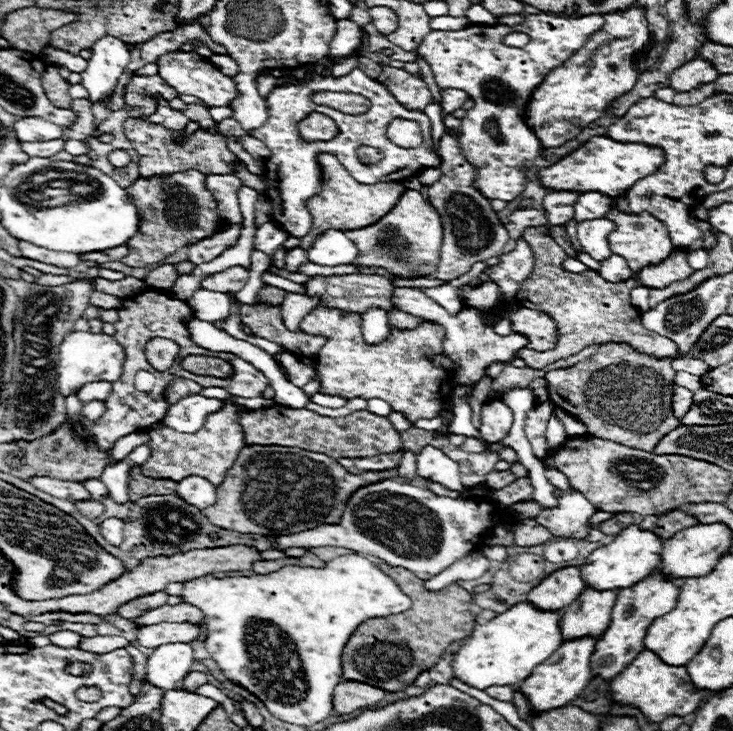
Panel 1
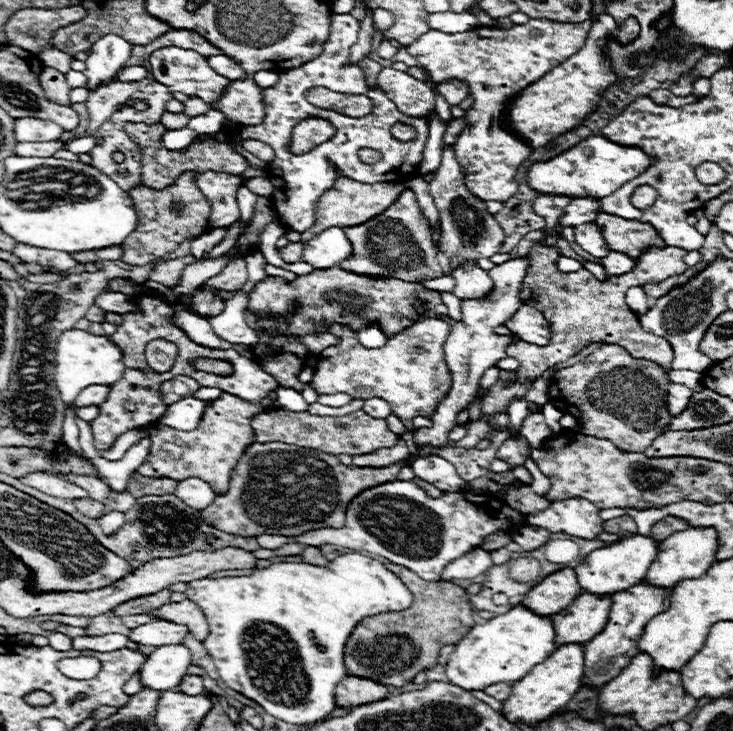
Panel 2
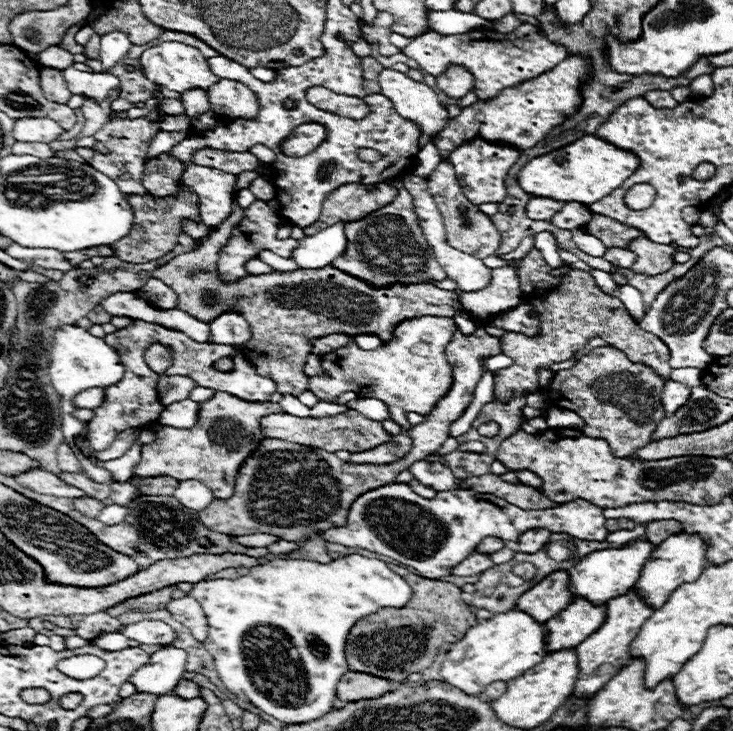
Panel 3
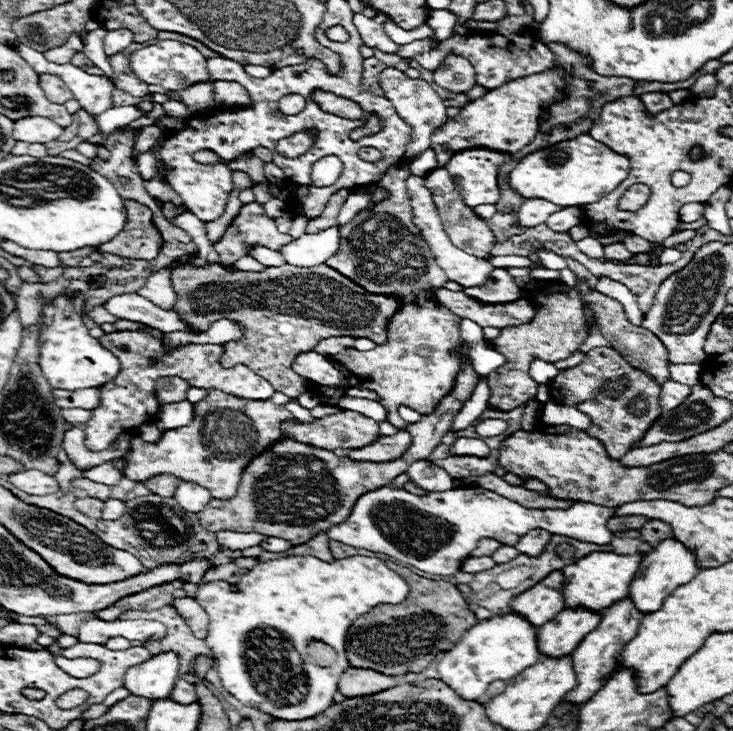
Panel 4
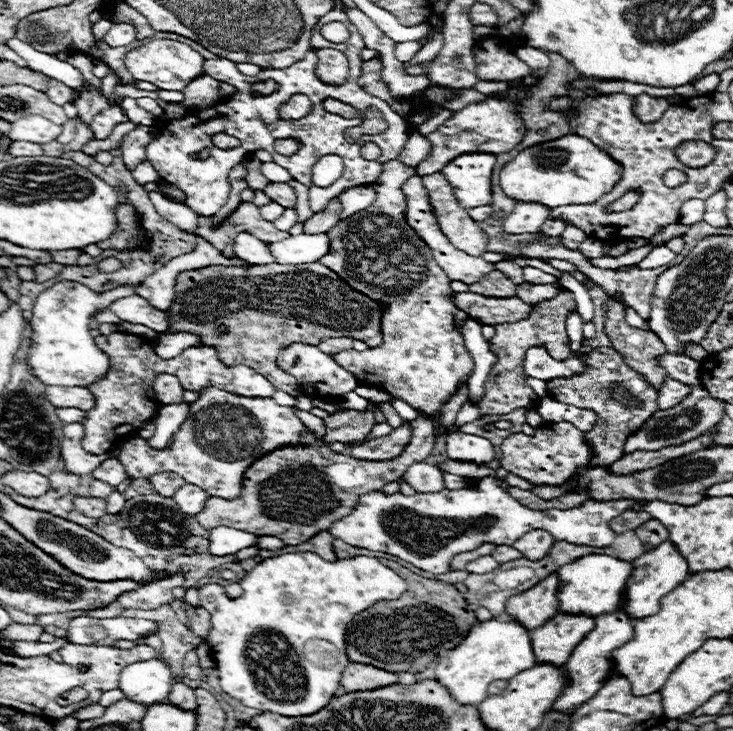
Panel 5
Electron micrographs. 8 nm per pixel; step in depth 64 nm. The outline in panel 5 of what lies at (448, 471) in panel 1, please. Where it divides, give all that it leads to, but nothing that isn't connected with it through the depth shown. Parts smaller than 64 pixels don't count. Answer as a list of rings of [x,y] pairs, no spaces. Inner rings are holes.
[[[416,462],[404,472],[404,480],[416,492],[440,492],[444,486],[444,472],[438,466]]]

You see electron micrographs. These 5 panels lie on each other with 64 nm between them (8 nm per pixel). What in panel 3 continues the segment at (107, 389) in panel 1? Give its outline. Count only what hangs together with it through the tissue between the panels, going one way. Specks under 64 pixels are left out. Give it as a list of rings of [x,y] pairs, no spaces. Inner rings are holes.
[[[88,388],[82,390],[76,398],[74,398],[74,406],[76,408],[98,408],[104,400],[104,388]]]

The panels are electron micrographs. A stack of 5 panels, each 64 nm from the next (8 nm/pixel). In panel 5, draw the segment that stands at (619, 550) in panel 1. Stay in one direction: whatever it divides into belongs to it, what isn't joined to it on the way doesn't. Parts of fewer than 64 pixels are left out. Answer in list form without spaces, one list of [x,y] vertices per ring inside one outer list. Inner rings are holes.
[[[588,554],[584,558],[578,558],[572,564],[562,566],[556,574],[560,580],[558,582],[560,612],[598,616],[604,612],[612,612],[616,606],[620,606],[626,580],[632,574],[632,562],[618,560],[608,554]]]

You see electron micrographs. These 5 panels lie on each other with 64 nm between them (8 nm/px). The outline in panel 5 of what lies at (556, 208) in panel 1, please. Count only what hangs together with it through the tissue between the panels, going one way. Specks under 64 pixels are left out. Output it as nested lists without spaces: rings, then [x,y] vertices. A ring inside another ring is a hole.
[[[520,202],[518,208],[506,218],[504,232],[518,234],[518,232],[536,232],[542,228],[546,218],[550,216],[552,208],[540,204],[540,202]]]

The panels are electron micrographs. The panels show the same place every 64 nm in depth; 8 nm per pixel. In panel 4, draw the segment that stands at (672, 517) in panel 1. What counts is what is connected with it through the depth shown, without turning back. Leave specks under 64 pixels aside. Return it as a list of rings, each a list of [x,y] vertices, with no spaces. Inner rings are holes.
[[[648,520],[648,522],[642,526],[642,530],[640,530],[640,538],[642,538],[644,542],[648,542],[650,546],[656,546],[656,544],[660,544],[662,540],[672,538],[672,536],[674,536],[674,534],[672,534],[672,526],[666,524],[666,522],[662,522],[662,520]]]

